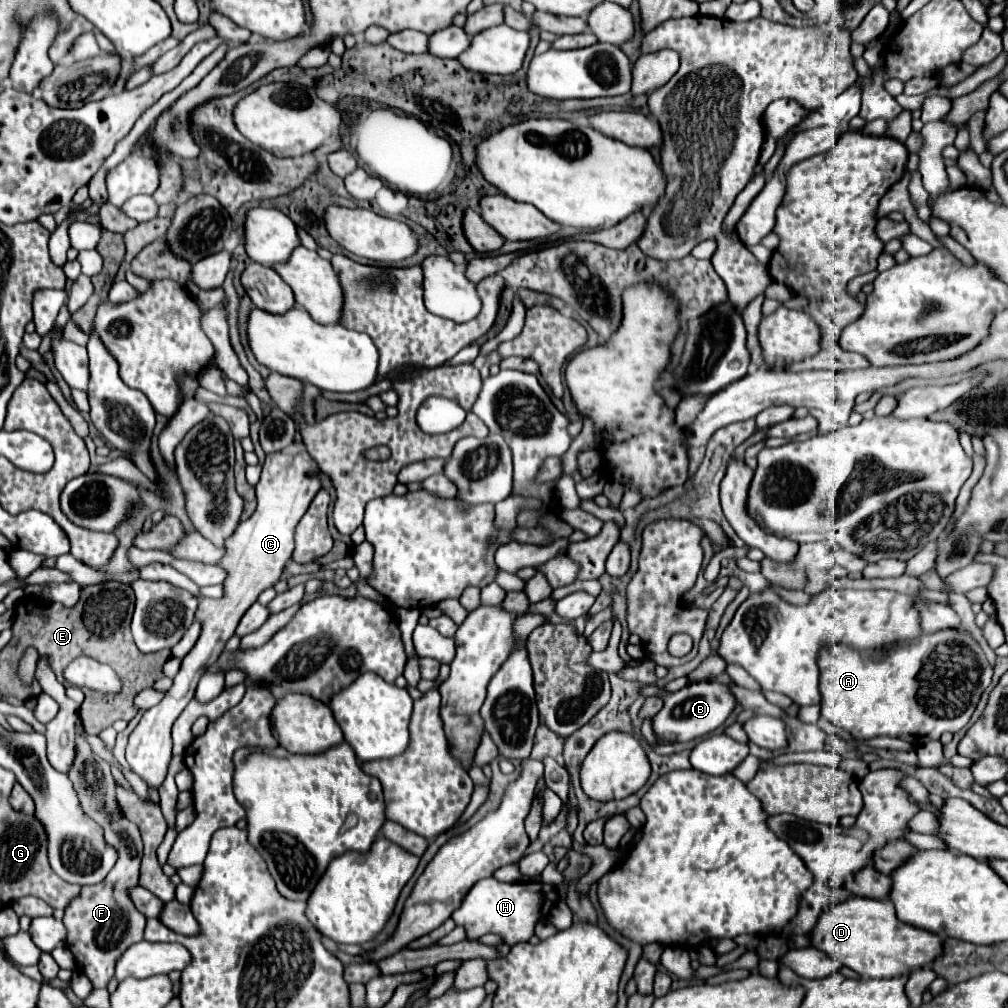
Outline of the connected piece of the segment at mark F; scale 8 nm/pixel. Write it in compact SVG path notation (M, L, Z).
M76 736L78 756L74 762L72 772L68 774L74 782L74 790L78 792L82 810L92 818L98 820L104 828L106 842L118 850L118 862L110 870L110 874L94 886L82 886L78 898L74 898L64 910L64 924L68 930L66 948L74 954L76 966L90 978L94 988L106 988L108 980L114 976L114 966L122 952L132 944L140 942L144 936L146 916L142 916L132 900L128 898L130 886L138 886L138 870L142 860L142 840L138 836L136 824L126 820L116 804L116 786L110 772L110 764L92 754L86 740Z

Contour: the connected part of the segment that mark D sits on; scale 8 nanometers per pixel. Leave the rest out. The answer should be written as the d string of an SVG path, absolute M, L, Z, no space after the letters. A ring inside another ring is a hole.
M848 896L844 902L832 902L820 914L810 938L814 948L826 952L832 960L838 960L838 964L852 968L864 978L910 974L914 968L932 964L942 952L942 938L900 922L888 898L862 900L862 896Z

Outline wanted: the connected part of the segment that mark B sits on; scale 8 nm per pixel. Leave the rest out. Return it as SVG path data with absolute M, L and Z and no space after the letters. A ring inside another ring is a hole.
M692 682L678 692L666 694L662 710L652 718L652 730L666 742L690 742L720 728L734 712L734 694L728 684Z

